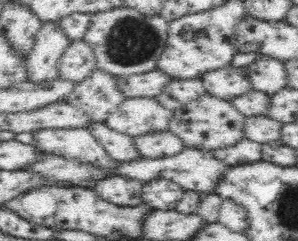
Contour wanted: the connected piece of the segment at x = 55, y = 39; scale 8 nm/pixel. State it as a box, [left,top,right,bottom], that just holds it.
[25,21,71,84]

